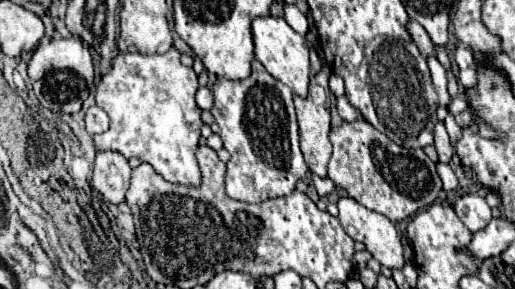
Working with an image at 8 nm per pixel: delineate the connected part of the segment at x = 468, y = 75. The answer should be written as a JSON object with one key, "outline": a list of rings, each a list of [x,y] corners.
{"outline":[[[475,68],[460,70],[459,81],[465,89],[476,87],[477,71]]]}

